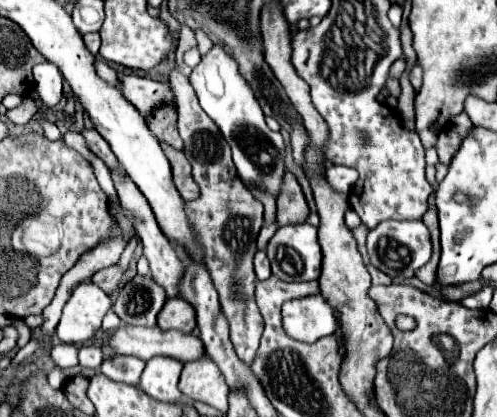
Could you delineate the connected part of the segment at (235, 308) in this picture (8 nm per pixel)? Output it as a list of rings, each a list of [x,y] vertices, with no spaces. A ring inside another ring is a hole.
[[[177,65],[169,75],[169,85],[175,95],[179,113],[179,135],[185,143],[183,153],[193,167],[193,179],[201,189],[199,199],[185,205],[189,221],[199,233],[201,245],[205,249],[205,265],[219,293],[221,311],[225,313],[231,329],[231,343],[237,357],[251,367],[259,339],[263,333],[263,319],[255,303],[255,271],[253,255],[257,253],[257,235],[263,225],[263,203],[249,191],[249,187],[237,177],[231,147],[227,147],[219,127],[211,123],[209,115],[201,109],[197,95],[191,87],[187,75],[183,75]]]

